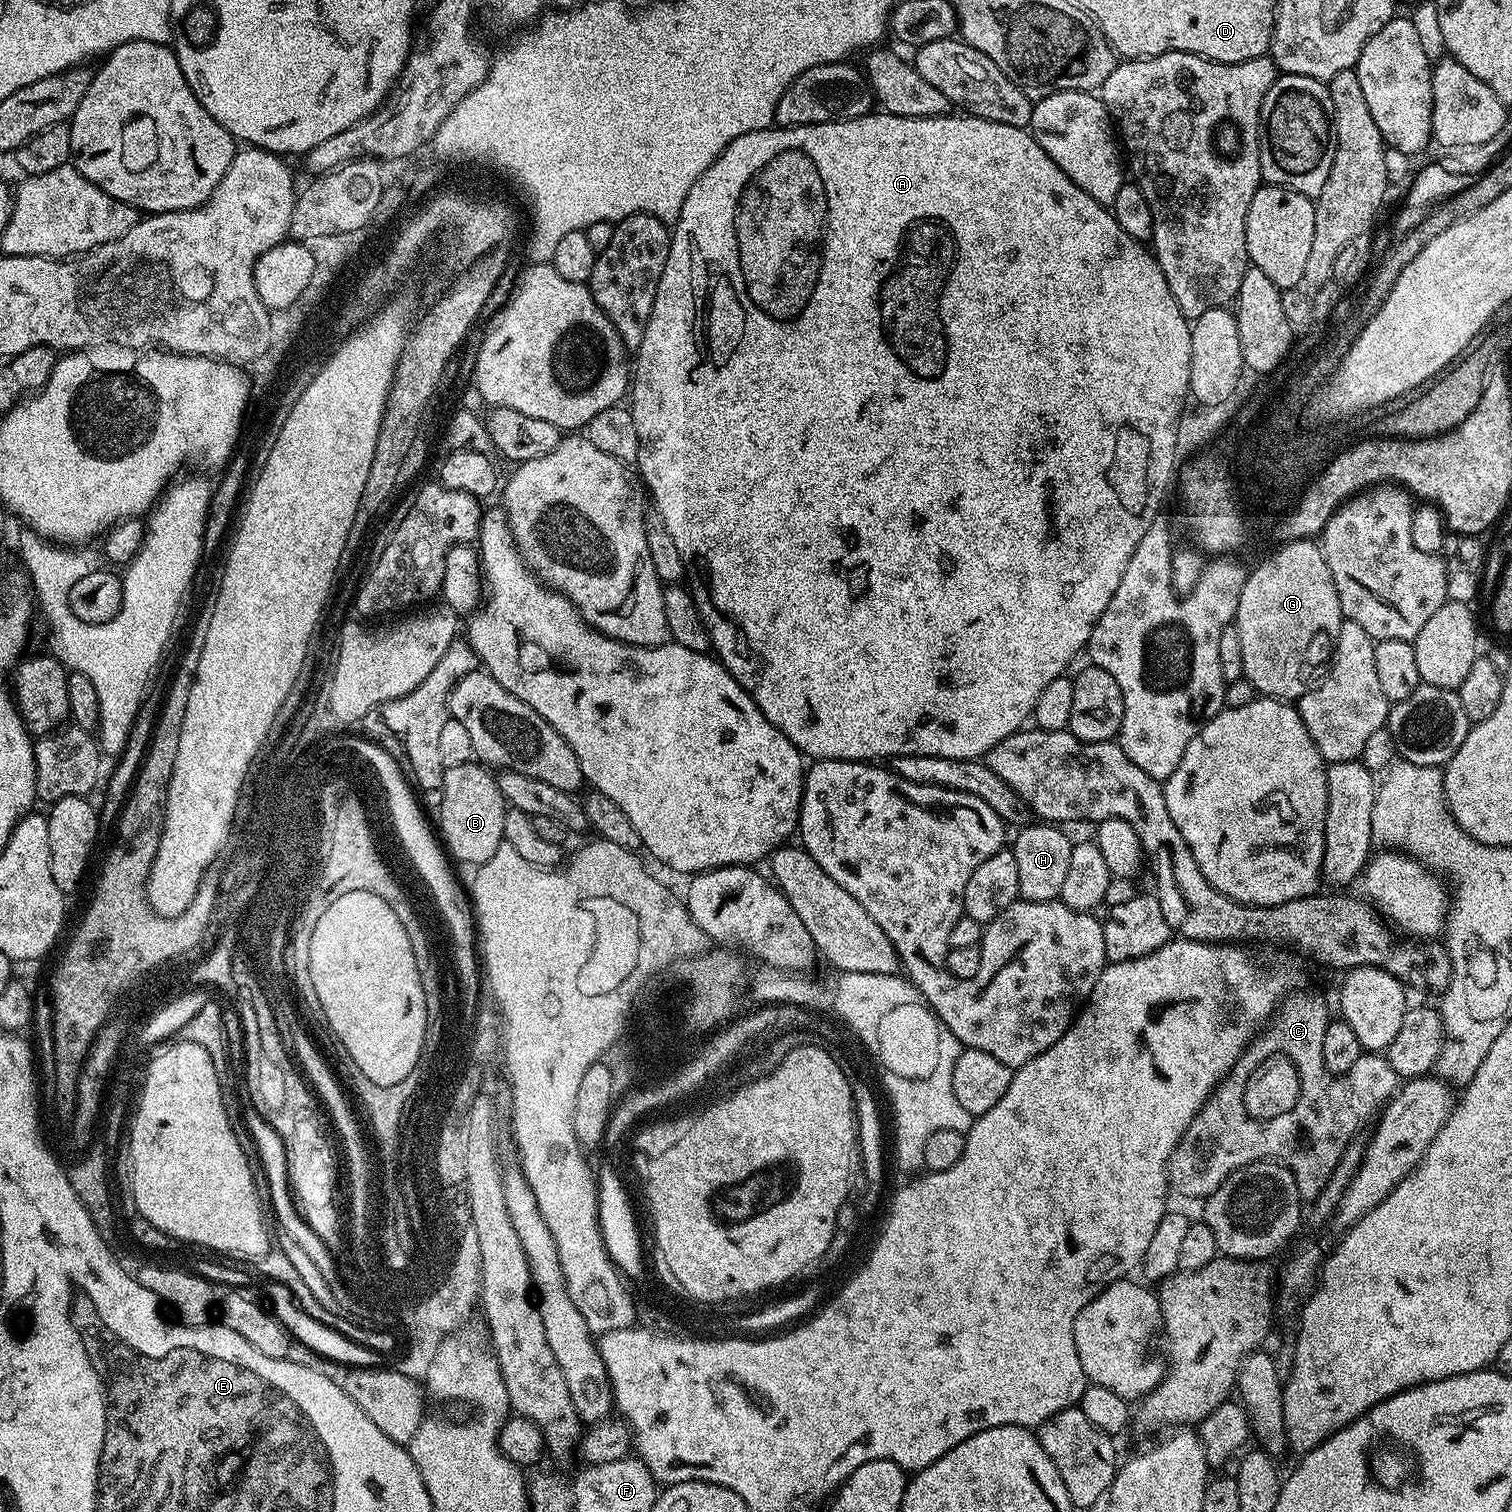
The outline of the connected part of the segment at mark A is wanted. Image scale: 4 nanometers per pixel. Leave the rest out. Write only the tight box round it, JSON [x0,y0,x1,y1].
[630,110,1192,762]

